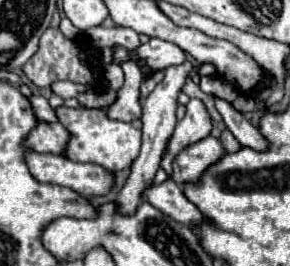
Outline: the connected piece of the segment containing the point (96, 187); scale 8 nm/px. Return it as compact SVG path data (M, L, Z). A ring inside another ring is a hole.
M30 152L26 162L38 182L66 186L82 196L104 196L114 186L114 174L96 164L82 164L64 156L38 152Z

